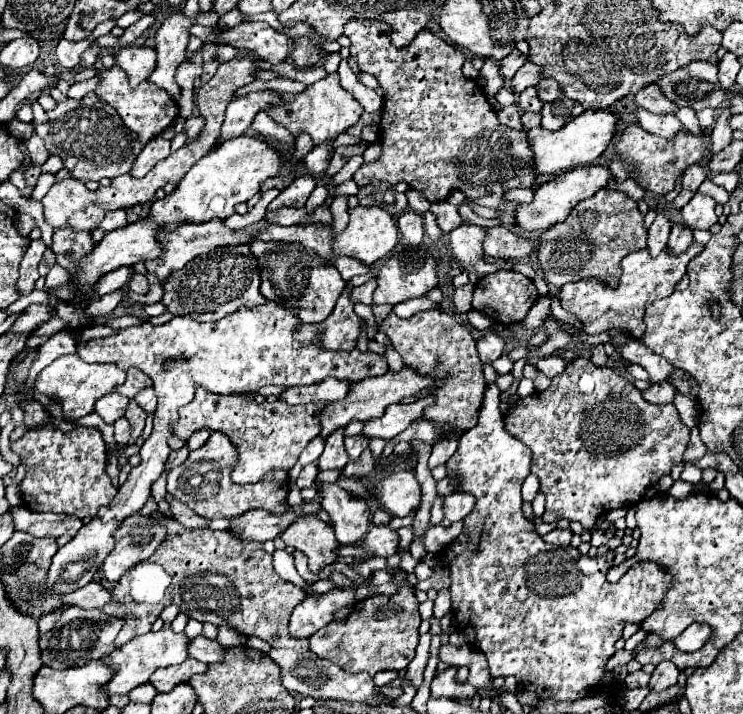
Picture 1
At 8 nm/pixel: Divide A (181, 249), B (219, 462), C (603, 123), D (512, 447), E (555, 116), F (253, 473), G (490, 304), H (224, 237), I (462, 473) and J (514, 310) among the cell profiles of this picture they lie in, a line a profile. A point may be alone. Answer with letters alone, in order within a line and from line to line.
A H
B
C
D I
E
F
G J

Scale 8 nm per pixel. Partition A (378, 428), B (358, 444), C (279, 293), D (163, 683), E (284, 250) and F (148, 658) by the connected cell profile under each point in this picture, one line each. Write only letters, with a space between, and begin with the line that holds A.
A
B
C E
D
F

